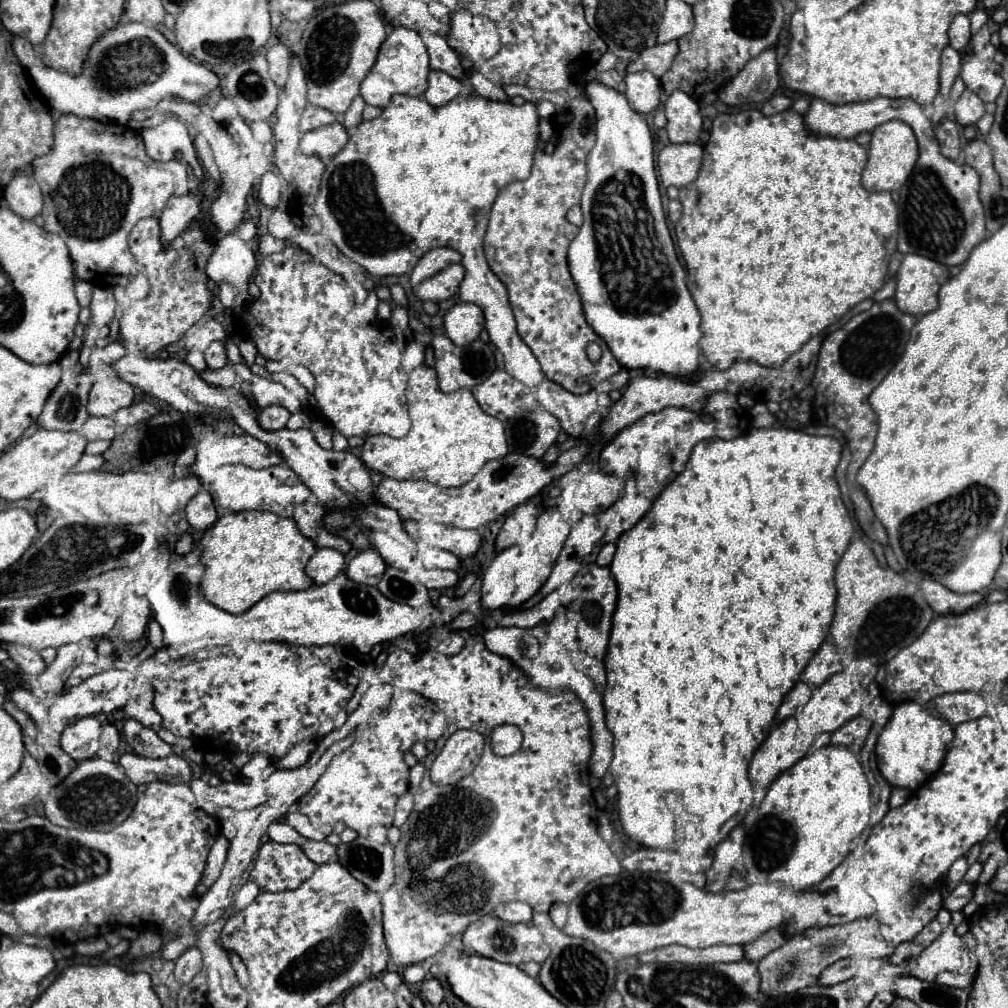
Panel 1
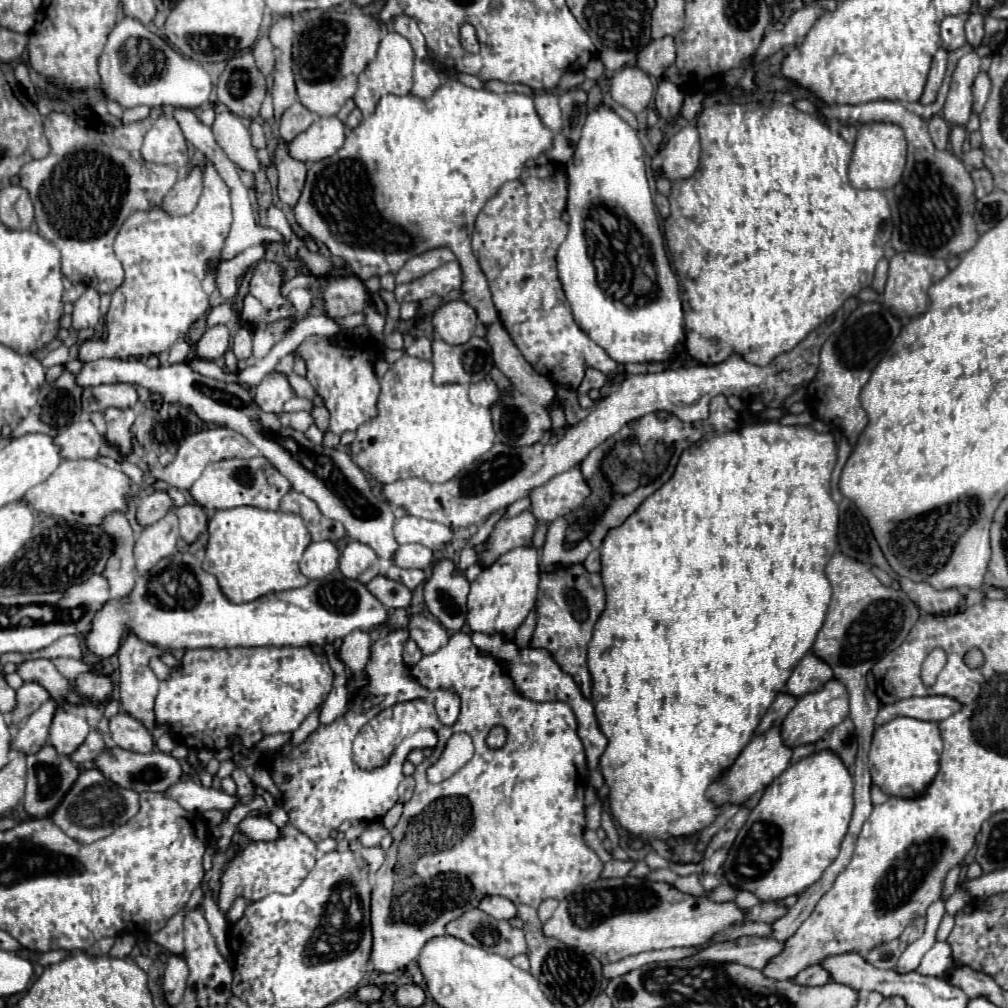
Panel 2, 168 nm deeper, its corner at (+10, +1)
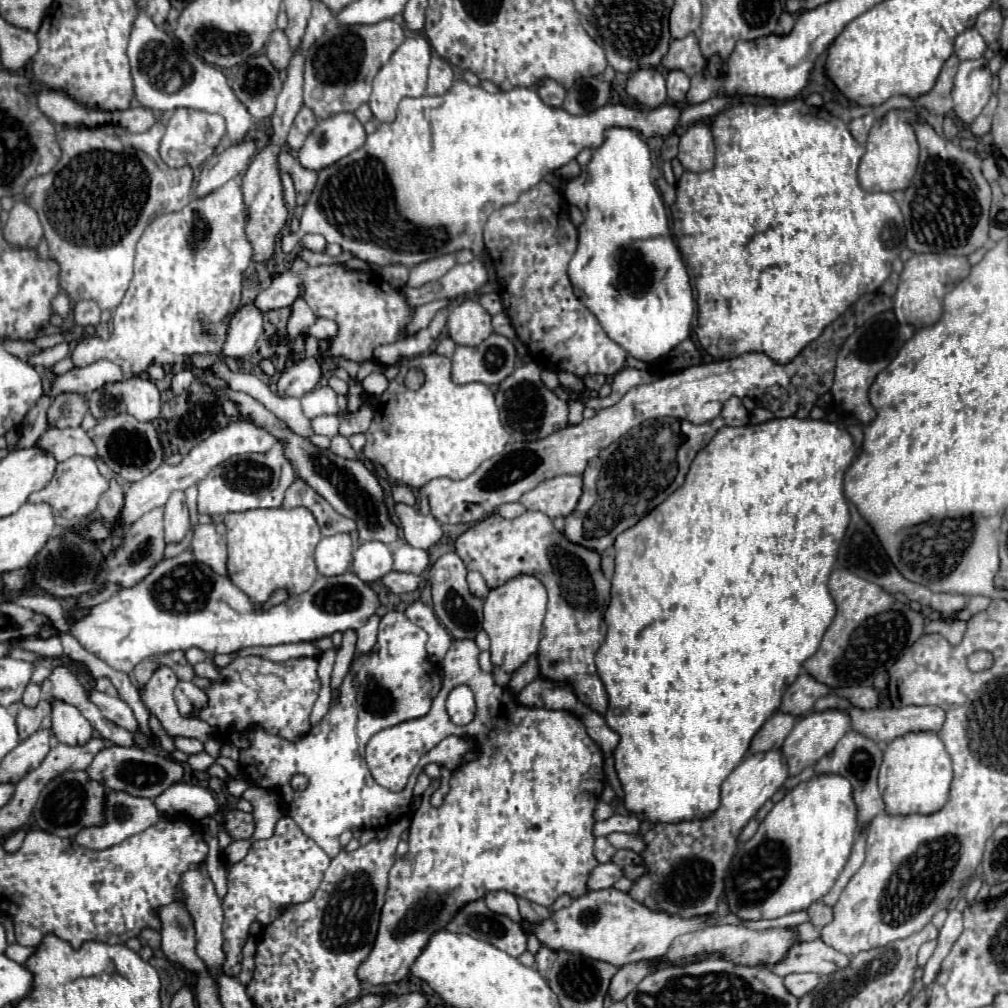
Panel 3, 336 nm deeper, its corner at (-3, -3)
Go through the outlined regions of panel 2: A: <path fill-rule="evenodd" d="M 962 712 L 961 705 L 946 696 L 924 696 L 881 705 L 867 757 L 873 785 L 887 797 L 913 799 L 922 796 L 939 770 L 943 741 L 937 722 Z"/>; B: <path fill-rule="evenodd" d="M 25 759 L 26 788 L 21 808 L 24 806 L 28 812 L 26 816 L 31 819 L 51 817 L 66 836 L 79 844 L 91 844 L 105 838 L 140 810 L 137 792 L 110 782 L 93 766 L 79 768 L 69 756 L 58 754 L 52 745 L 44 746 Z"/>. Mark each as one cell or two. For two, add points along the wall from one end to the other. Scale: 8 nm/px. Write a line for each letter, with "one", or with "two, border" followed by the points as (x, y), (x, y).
A: two, border (936, 723), (914, 717), (901, 716), (894, 717), (877, 726)
B: two, border (82, 768), (75, 782), (51, 814), (51, 817)

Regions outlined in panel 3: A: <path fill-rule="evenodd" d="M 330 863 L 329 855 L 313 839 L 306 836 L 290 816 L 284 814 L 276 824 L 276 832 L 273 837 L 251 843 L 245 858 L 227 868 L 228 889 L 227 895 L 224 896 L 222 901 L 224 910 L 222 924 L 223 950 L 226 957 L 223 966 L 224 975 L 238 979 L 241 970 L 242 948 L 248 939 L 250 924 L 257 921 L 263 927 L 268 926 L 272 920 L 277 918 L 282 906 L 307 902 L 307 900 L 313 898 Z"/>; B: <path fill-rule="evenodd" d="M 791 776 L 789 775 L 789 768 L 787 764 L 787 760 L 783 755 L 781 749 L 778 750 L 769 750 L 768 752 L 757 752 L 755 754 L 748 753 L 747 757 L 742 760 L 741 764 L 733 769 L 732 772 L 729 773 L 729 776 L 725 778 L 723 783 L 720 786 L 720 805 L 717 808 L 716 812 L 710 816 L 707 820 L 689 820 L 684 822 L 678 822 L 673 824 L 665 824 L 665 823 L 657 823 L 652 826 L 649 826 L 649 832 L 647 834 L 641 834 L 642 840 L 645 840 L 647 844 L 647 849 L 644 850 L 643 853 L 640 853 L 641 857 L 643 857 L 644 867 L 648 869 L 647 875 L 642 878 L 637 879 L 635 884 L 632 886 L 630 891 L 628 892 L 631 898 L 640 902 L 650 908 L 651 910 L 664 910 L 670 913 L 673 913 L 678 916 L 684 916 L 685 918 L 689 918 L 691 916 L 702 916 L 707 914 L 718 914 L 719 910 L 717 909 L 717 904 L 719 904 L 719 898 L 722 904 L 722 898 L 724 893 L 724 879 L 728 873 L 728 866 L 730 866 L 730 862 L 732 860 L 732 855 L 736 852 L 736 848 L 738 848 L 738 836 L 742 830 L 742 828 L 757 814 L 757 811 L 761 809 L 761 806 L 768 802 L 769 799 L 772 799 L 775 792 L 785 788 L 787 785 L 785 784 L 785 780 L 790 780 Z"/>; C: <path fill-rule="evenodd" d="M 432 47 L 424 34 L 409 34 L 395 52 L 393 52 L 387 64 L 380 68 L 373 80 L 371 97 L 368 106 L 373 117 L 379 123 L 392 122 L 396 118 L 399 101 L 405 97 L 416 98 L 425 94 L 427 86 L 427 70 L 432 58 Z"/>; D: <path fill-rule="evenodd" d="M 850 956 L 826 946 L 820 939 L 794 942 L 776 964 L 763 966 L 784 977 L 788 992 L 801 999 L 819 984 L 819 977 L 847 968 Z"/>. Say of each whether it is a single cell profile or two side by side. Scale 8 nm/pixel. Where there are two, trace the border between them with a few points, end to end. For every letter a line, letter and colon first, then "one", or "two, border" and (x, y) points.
A: one
B: one
C: one
D: two, border (819, 976), (814, 972), (808, 971), (793, 972), (784, 977)

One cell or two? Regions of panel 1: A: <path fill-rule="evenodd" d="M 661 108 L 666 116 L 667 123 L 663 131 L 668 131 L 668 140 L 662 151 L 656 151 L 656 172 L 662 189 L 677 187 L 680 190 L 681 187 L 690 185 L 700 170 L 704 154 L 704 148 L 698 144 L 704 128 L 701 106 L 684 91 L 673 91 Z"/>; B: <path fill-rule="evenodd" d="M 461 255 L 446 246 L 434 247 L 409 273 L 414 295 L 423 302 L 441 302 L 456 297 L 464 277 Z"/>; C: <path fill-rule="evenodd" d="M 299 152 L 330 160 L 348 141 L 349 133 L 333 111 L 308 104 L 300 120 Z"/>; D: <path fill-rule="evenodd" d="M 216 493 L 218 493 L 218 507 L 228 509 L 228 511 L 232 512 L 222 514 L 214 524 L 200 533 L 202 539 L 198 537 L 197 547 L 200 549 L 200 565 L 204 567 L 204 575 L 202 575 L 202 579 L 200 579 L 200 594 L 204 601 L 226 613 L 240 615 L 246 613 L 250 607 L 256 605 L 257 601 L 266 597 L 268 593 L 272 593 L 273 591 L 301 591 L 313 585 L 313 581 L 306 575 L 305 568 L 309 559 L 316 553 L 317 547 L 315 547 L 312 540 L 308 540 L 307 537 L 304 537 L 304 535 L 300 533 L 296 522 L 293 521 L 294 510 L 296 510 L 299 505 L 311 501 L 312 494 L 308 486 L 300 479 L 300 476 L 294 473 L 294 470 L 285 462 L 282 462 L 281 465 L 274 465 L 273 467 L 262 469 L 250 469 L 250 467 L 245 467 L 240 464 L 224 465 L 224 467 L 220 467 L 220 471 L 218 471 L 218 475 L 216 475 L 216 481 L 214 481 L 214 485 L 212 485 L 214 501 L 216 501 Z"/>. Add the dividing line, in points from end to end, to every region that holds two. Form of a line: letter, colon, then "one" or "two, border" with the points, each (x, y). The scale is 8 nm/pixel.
A: two, border (667, 143), (682, 143), (697, 144)
B: two, border (460, 264), (448, 264), (413, 287)
C: two, border (338, 122), (307, 130), (301, 134)
D: two, border (232, 512), (253, 509), (269, 510), (280, 516), (292, 518)

